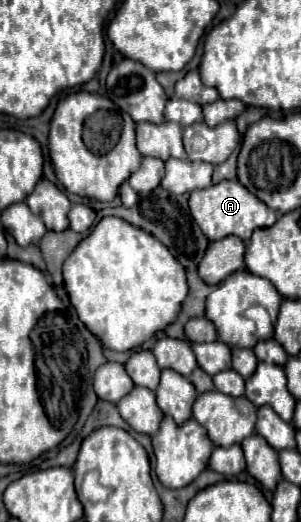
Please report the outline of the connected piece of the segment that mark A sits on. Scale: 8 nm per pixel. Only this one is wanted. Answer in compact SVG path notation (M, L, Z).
M222 181L206 189L196 189L190 193L188 203L194 221L208 237L208 241L224 239L224 235L236 235L248 241L254 229L272 227L272 223L276 223L278 219L278 213L270 207L264 207L264 203L260 203L260 199L256 199L256 195L252 195L240 181Z

